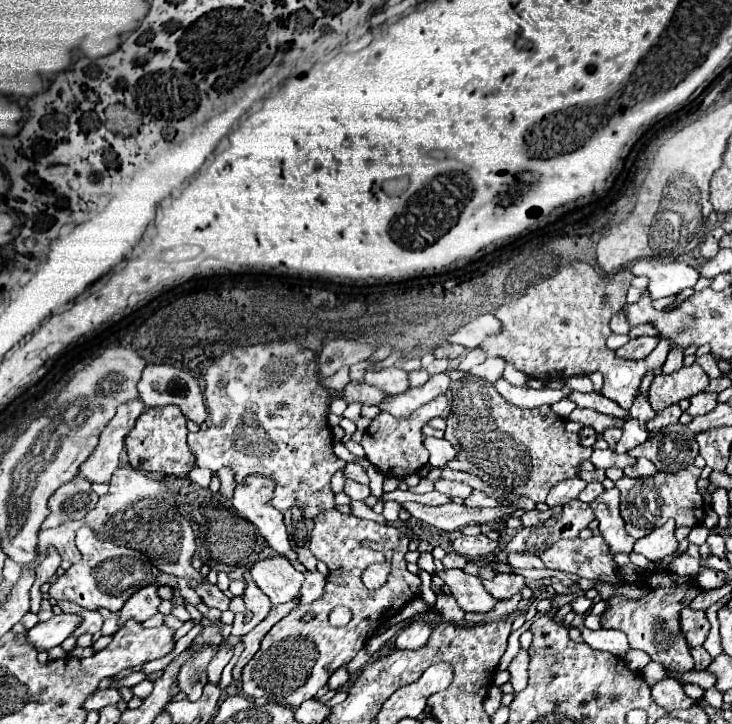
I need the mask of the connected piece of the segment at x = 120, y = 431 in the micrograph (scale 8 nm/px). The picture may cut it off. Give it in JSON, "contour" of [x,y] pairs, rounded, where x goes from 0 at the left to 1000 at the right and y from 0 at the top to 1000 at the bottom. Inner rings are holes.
{"contour":[[[190,551],[168,557],[152,584],[141,593],[130,626],[124,626],[124,631],[111,642],[105,659],[113,659],[124,667],[149,667],[152,656],[163,645],[168,609],[195,568],[198,559]]]}

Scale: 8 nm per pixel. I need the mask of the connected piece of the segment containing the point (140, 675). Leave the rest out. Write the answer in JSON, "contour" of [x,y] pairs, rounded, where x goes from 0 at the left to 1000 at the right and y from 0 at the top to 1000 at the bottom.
{"contour":[[[190,925],[187,928],[182,928],[180,931],[167,936],[161,941],[157,941],[153,945],[152,950],[164,952],[167,949],[180,949],[198,938],[201,938],[199,931],[197,931],[193,925]]]}

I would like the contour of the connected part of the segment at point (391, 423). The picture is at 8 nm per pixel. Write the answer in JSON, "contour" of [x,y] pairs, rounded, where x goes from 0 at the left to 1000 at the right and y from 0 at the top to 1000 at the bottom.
{"contour":[[[600,546],[597,551],[586,554],[583,559],[578,559],[575,565],[570,565],[559,579],[540,579],[531,570],[518,570],[507,587],[501,590],[501,595],[496,598],[496,620],[501,626],[501,634],[526,656],[526,659],[556,659],[561,653],[567,653],[570,648],[575,648],[578,642],[583,642],[586,637],[586,623],[578,615],[578,598],[575,590],[581,584],[586,584],[594,576],[602,576],[602,570],[611,562],[611,548]]]}

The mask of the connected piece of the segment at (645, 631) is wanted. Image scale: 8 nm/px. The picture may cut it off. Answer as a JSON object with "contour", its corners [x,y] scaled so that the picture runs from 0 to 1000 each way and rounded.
{"contour":[[[900,789],[900,797],[884,797],[876,800],[876,805],[881,805],[889,819],[873,830],[854,825],[829,827],[832,841],[824,847],[824,866],[851,872],[859,883],[862,896],[881,899],[889,907],[889,913],[900,913],[917,927],[947,927],[947,907],[928,869],[928,844],[939,838],[944,827],[958,816],[949,805],[949,797],[936,800],[917,789]]]}

